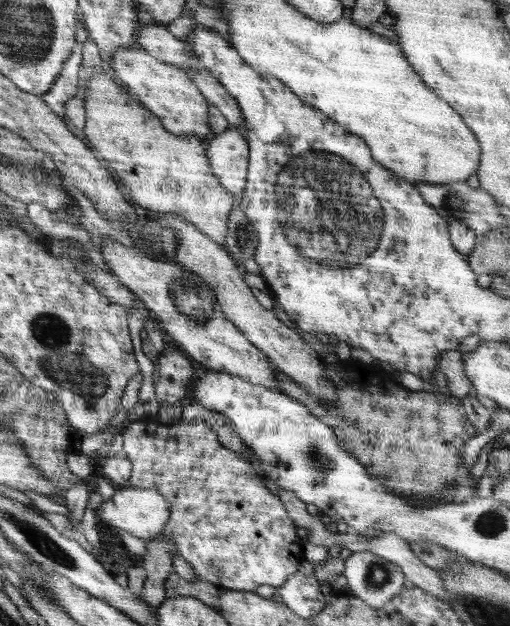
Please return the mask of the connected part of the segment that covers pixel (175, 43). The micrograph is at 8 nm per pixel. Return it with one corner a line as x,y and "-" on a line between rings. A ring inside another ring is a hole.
140,23
140,29
136,32
136,39
139,46
157,60
172,64
183,71
188,70
188,66
192,64
184,42
170,33
166,25

